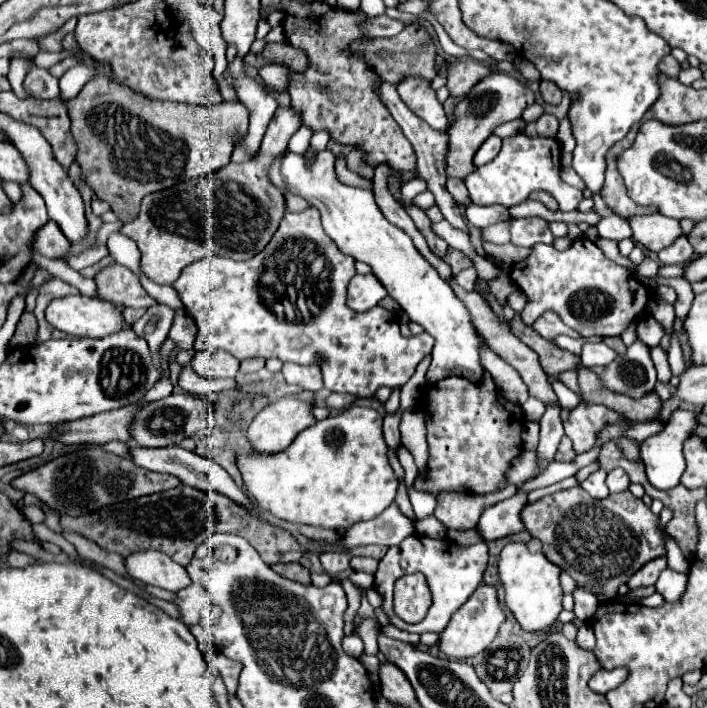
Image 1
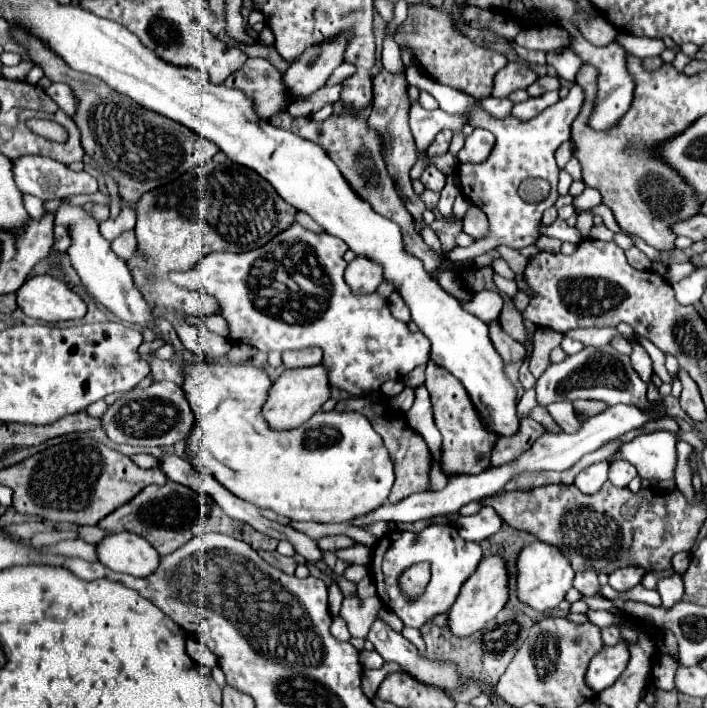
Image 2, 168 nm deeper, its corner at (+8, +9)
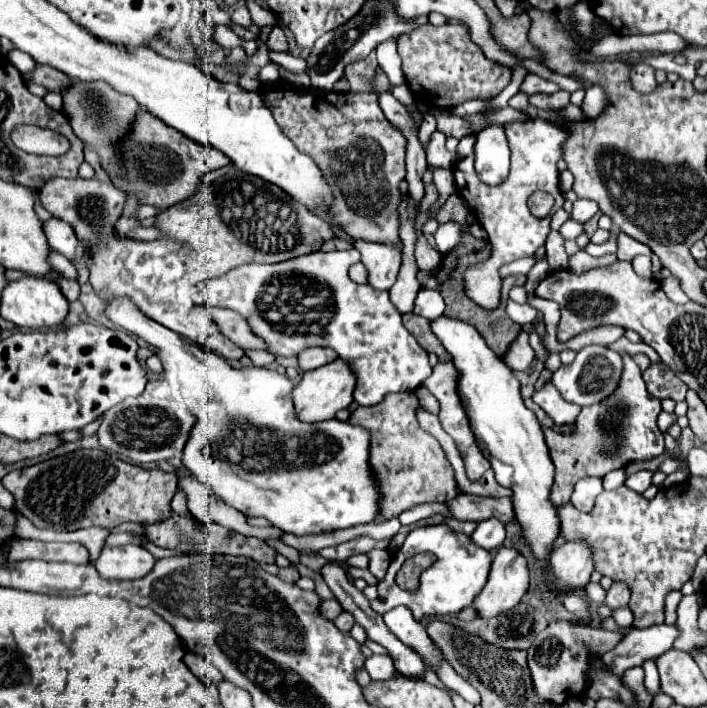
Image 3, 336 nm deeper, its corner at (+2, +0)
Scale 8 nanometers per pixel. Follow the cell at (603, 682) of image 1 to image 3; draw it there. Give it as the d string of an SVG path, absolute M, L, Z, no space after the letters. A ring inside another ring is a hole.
M652 625L650 629L632 627L628 635L608 653L602 655L602 663L616 675L622 675L626 669L642 665L646 659L656 659L666 653L674 639L678 637L678 629L674 625Z

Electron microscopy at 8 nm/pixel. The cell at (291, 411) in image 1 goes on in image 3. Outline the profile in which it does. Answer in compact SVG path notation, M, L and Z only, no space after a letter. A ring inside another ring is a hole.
M336 359L330 365L318 367L314 371L306 371L302 375L302 381L292 391L296 419L308 423L332 419L336 411L346 409L352 403L352 391L354 391L354 373L350 373L350 367L342 359Z

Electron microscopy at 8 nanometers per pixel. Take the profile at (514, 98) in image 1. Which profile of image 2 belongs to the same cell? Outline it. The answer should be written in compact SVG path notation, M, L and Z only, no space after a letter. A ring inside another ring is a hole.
M510 62L506 68L502 68L496 74L492 96L506 98L510 92L514 92L518 88L528 88L536 78L538 78L538 74L524 62Z

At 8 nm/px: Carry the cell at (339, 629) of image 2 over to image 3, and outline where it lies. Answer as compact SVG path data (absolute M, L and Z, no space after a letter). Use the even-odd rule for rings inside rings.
M344 611L342 615L338 615L338 617L334 619L334 625L336 625L342 633L350 633L350 629L352 629L352 625L354 625L354 617Z

